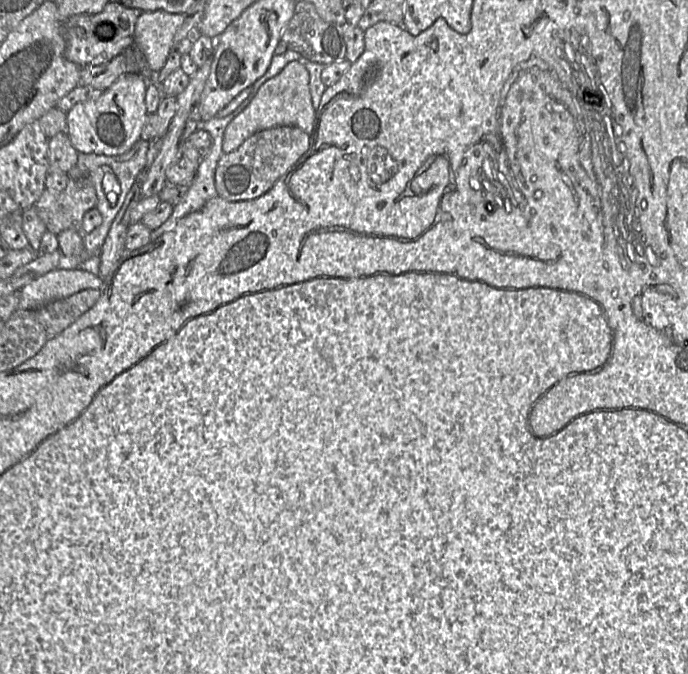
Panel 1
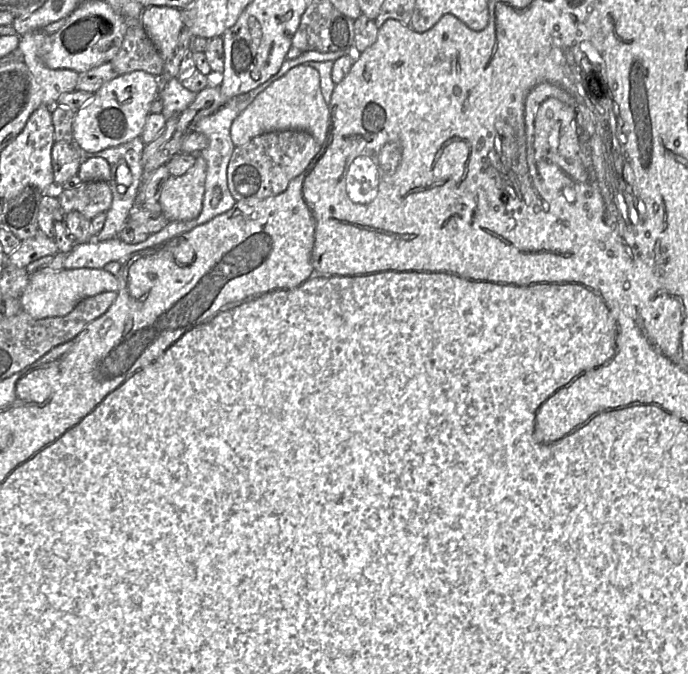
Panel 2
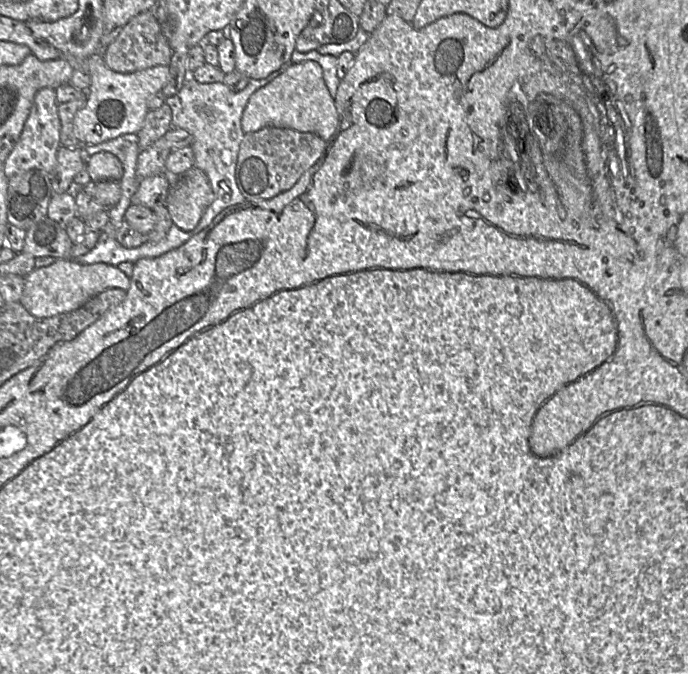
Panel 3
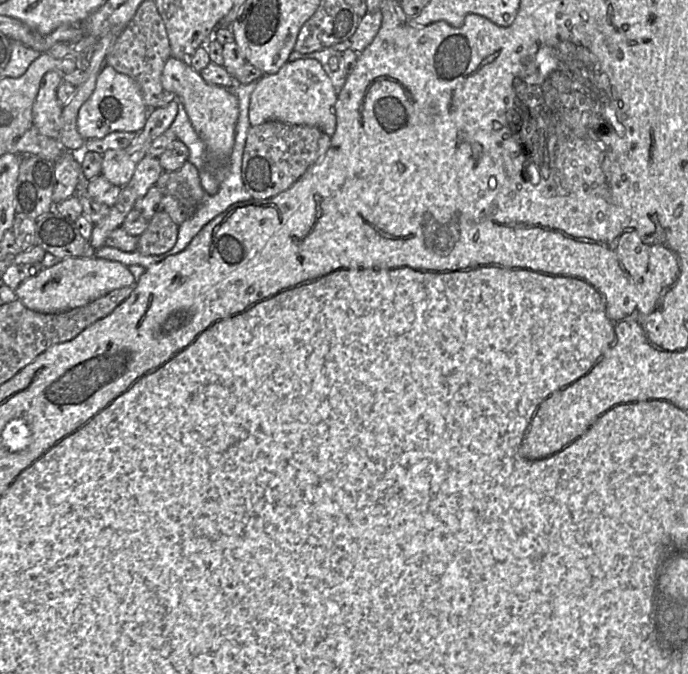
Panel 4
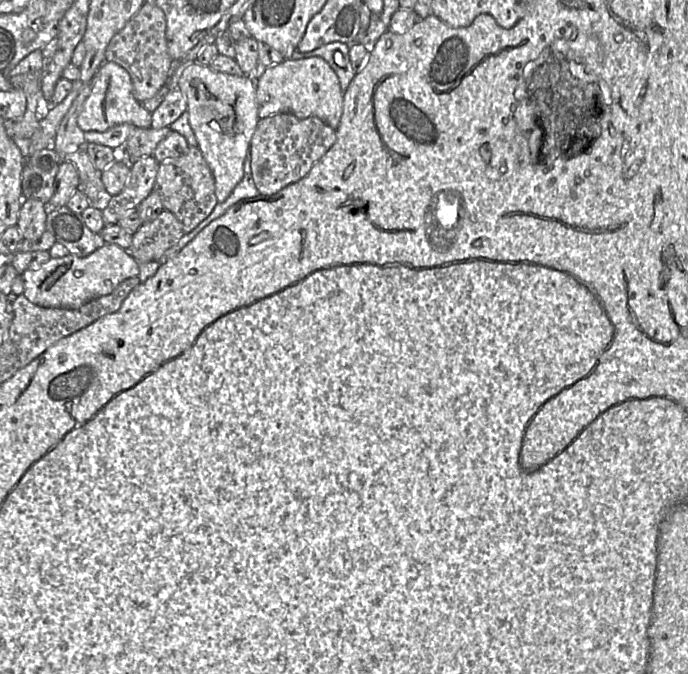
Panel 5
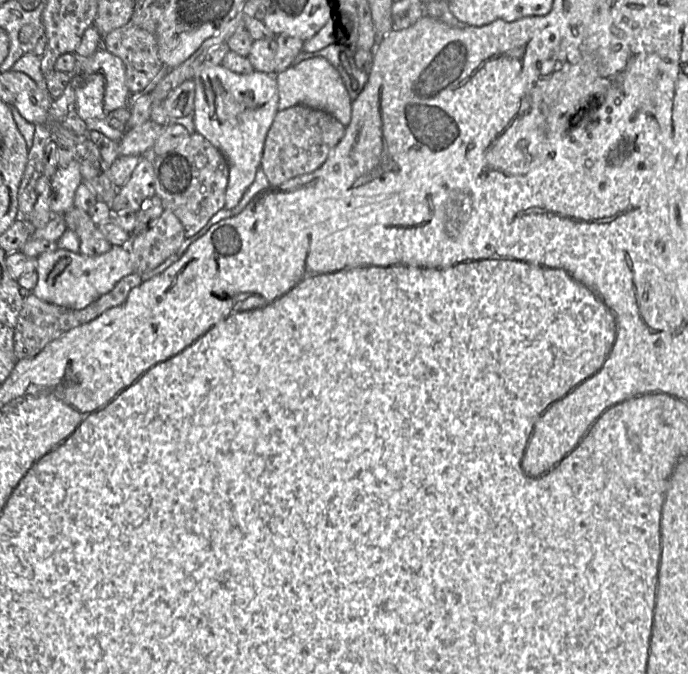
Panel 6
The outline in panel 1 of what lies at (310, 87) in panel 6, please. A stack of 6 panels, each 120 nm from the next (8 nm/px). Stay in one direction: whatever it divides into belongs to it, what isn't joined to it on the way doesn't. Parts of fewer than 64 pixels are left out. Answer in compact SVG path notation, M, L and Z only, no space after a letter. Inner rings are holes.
M300 61L288 63L279 74L266 81L250 105L227 126L223 153L228 154L237 150L259 131L278 126L295 126L311 135L315 128L316 109L312 105L309 82L309 72Z

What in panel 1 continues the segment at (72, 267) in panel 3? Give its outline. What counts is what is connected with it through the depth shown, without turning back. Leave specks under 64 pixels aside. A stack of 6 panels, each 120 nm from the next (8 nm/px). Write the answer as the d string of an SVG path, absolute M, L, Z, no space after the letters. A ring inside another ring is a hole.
M58 268L37 277L19 290L19 309L38 308L86 289L101 290L103 284L98 275L88 271Z

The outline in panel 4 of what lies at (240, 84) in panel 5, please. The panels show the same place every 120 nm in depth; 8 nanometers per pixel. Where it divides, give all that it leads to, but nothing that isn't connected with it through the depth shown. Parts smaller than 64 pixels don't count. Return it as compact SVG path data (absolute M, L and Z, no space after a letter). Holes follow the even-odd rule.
M170 57L162 71L161 84L165 91L173 92L178 100L183 103L191 124L205 143L209 162L200 173L201 185L208 195L217 193L220 185L220 177L225 166L225 161L230 156L235 142L235 129L239 116L237 97L228 89L218 85L208 84L195 71L187 61Z

